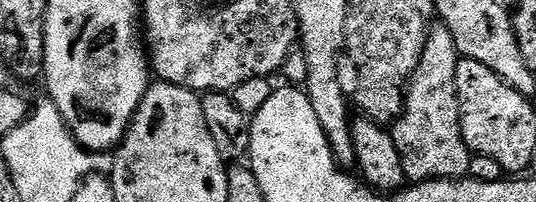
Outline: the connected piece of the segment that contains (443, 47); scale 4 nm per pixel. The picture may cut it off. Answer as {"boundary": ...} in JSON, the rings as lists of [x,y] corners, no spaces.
{"boundary":[[[438,22],[431,27],[420,62],[406,85],[402,115],[392,125],[396,150],[404,162],[407,181],[457,180],[470,171],[470,147],[464,142],[460,106],[456,90],[458,47],[446,25]]]}

